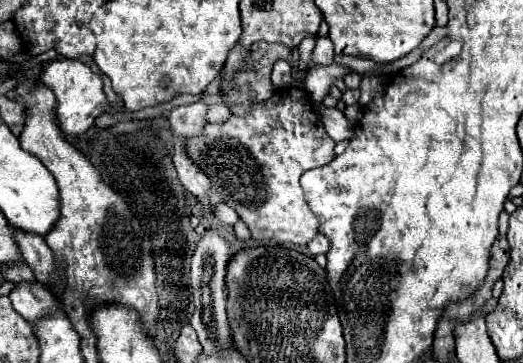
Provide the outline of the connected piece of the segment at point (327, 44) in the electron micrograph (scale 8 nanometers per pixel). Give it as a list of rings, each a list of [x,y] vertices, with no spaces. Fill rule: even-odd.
[[[317,37],[317,45],[311,53],[311,61],[315,65],[331,65],[333,63],[333,43],[329,41],[329,37]]]

